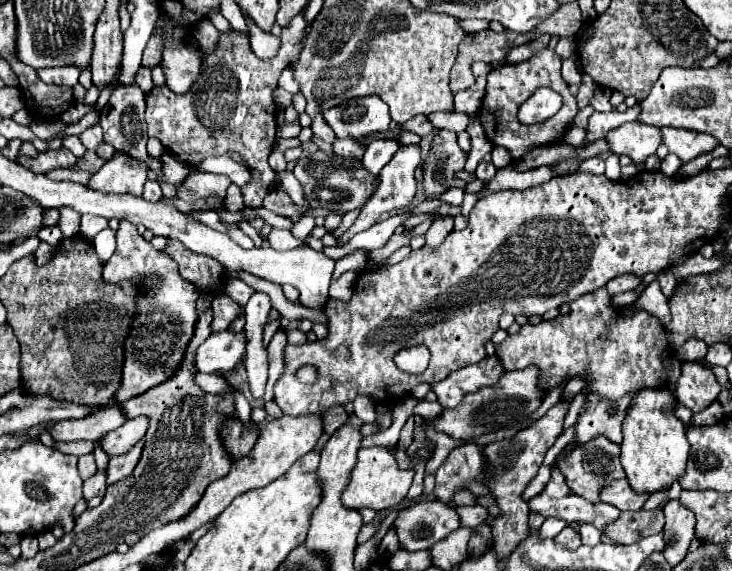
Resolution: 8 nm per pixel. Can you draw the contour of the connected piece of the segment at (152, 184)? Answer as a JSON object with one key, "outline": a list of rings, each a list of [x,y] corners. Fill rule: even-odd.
{"outline":[[[147,181],[145,183],[145,191],[143,191],[145,201],[157,201],[161,197],[161,187],[157,181]]]}

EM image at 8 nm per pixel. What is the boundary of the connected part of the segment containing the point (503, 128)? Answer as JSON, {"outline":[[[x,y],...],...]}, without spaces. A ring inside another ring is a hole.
{"outline":[[[543,49],[543,51],[535,53],[531,59],[523,61],[523,63],[517,63],[517,65],[505,63],[501,67],[491,69],[489,85],[485,87],[485,99],[483,99],[483,105],[481,105],[479,113],[481,113],[481,123],[485,127],[487,139],[493,145],[507,147],[511,151],[511,157],[521,157],[521,153],[525,153],[525,149],[533,149],[537,145],[559,143],[561,141],[561,133],[571,127],[571,121],[577,115],[575,97],[571,95],[567,83],[561,77],[561,57],[555,51],[551,51],[551,49]],[[537,87],[549,87],[549,89],[561,93],[563,107],[547,123],[523,125],[517,119],[517,111],[519,111],[521,103],[525,103],[535,93]]]}

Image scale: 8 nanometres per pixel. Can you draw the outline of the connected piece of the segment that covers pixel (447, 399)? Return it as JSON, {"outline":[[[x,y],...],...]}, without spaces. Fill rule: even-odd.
{"outline":[[[487,355],[483,361],[461,367],[457,373],[451,373],[445,381],[433,385],[431,389],[437,395],[437,401],[451,409],[457,407],[467,393],[475,393],[481,387],[495,385],[505,375],[505,367],[501,365],[497,355]]]}

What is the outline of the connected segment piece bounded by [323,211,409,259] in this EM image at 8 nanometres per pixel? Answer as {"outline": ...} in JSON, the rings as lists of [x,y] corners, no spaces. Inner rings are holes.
{"outline":[[[407,211],[405,213],[399,213],[399,215],[391,215],[387,219],[381,219],[379,223],[375,223],[371,229],[363,231],[363,233],[357,233],[347,245],[343,247],[324,247],[323,253],[331,259],[341,259],[349,253],[353,253],[355,249],[379,249],[387,243],[387,239],[395,233],[397,227],[403,225],[403,221],[407,221]]]}

